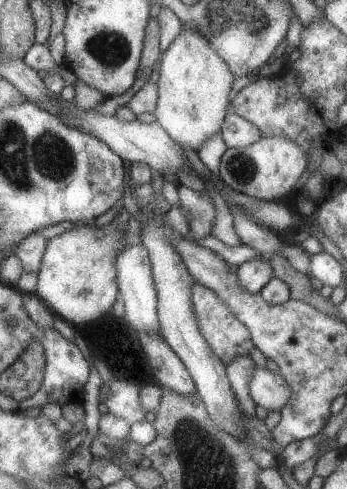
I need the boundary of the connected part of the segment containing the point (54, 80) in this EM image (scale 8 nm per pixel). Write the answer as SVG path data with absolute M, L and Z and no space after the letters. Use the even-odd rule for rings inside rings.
M34 43L34 46L28 50L23 60L32 70L41 74L44 84L48 86L48 90L54 94L60 94L62 88L66 86L60 72L59 65L56 64L48 46L40 43Z

